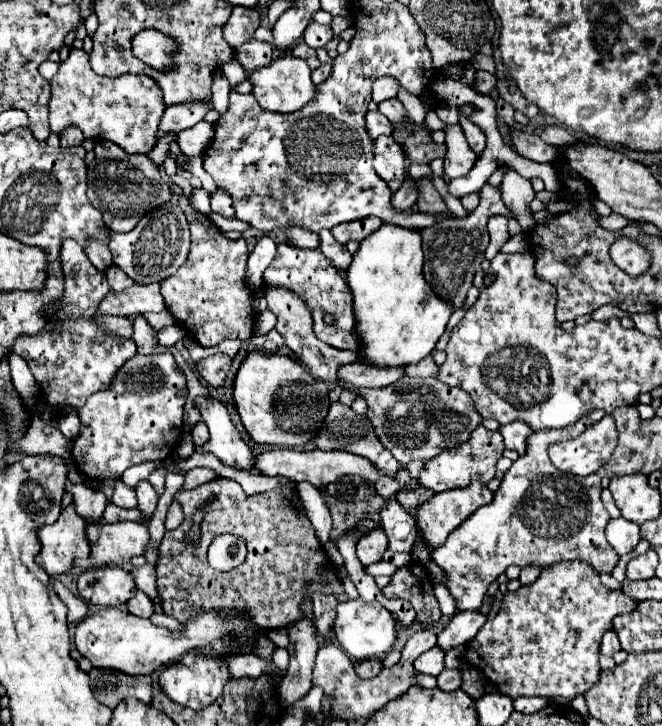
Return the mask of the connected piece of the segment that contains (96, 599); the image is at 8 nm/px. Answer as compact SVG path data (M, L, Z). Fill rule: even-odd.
M116 566L90 568L78 576L78 594L96 606L124 606L136 592L130 572Z

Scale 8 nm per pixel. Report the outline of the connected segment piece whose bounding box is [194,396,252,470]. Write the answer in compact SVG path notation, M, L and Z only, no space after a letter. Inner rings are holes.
M198 396L194 400L194 406L198 408L202 422L210 430L210 438L206 444L196 446L196 452L204 454L210 452L218 456L224 464L230 464L234 468L252 470L252 450L242 440L240 432L236 430L234 422L230 420L230 414L226 406L212 396Z

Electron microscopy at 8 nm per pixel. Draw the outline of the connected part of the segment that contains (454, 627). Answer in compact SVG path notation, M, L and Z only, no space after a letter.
M458 612L454 614L452 622L440 632L438 646L446 652L454 646L466 644L466 640L472 640L476 632L484 626L486 616L482 612Z

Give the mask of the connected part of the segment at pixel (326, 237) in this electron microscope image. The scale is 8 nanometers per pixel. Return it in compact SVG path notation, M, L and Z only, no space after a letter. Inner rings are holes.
M322 230L322 232L320 232L320 240L322 240L320 250L322 250L330 260L334 260L334 256L336 256L338 252L342 252L342 250L344 250L344 246L342 246L340 242L336 242L336 240L334 240L334 236L332 236L332 232L330 232L330 230Z

